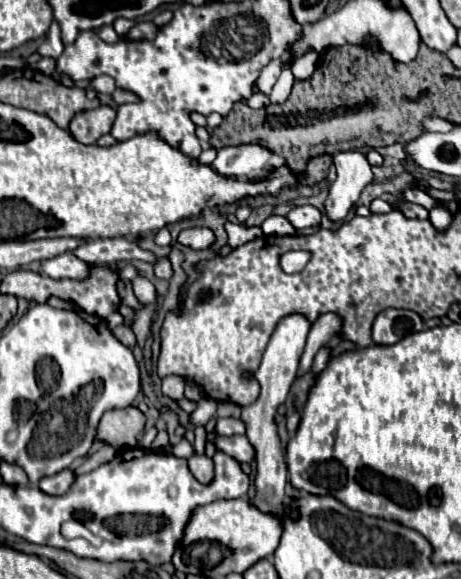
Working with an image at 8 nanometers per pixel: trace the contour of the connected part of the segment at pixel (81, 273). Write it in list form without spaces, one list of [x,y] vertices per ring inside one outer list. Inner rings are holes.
[[[72,252],[58,254],[54,258],[48,258],[42,262],[42,272],[50,278],[86,278],[90,266],[82,260],[78,260]]]

